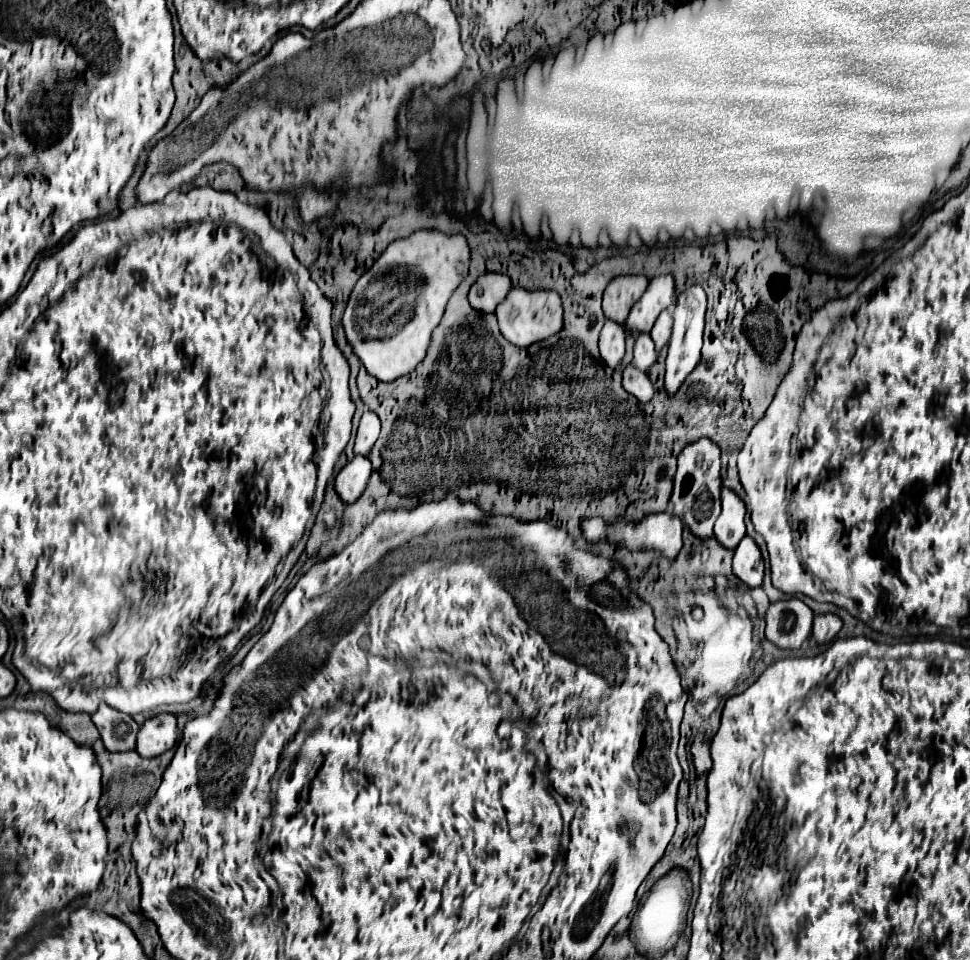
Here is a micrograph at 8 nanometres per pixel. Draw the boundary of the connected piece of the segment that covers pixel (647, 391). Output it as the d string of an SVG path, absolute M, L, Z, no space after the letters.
M633 363L623 369L623 387L641 403L647 403L653 397L653 385L649 381L649 375L641 369L635 369Z

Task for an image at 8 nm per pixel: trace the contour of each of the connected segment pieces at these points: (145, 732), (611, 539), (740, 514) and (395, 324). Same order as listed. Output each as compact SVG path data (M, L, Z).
M157 713L149 717L137 735L135 751L141 757L159 757L177 741L177 717L173 713Z
M647 513L643 515L639 521L631 521L623 515L619 515L613 523L595 517L595 519L581 519L581 529L583 529L583 537L589 543L599 543L599 541L607 541L611 545L615 545L617 549L629 549L629 551L655 551L661 557L669 557L675 559L677 553L683 547L683 521L679 517L675 517L673 513Z
M721 487L721 515L715 523L715 537L723 547L737 547L745 537L745 503L733 491Z
M419 229L405 239L389 243L389 247L373 263L373 267L367 273L363 273L361 279L357 281L343 313L343 327L347 339L371 375L375 375L381 381L393 381L401 375L411 373L417 367L417 363L423 361L427 347L431 343L431 335L445 313L451 293L469 273L469 263L471 263L471 249L461 233L447 235L441 233L439 229Z

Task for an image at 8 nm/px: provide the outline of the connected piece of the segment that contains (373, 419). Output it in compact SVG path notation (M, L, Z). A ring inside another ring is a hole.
M365 411L359 421L359 429L357 429L357 437L355 437L355 453L357 455L367 455L371 451L373 443L379 437L379 429L381 429L381 421L379 421L377 413Z

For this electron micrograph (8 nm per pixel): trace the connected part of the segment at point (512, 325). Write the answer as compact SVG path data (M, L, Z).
M515 287L509 291L507 299L497 305L495 313L505 339L519 347L529 347L531 343L545 341L547 337L553 337L563 329L563 305L561 297L555 291L527 291Z

